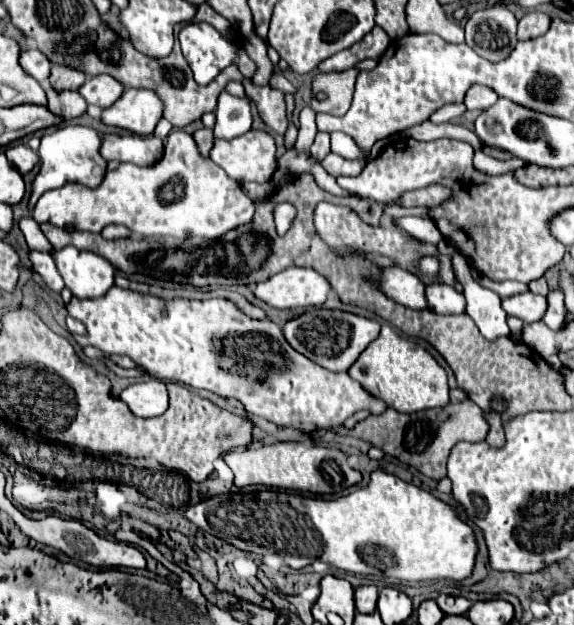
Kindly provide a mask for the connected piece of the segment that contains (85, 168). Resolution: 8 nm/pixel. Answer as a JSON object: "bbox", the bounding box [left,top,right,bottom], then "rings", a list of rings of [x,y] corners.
{"bbox":[29,125,107,209],"rings":[[[65,125],[65,127],[55,129],[49,135],[43,135],[41,147],[39,147],[41,171],[33,183],[29,209],[33,209],[33,205],[41,197],[41,193],[45,193],[47,189],[63,187],[67,183],[79,183],[79,185],[89,187],[89,189],[97,189],[103,183],[105,173],[107,173],[107,161],[101,157],[99,149],[101,149],[101,137],[89,127]]]}

